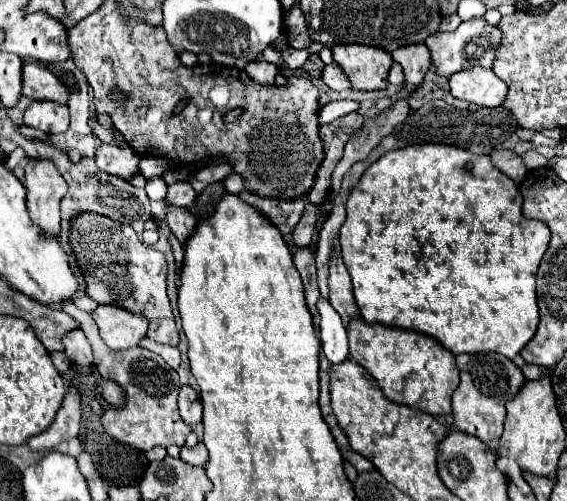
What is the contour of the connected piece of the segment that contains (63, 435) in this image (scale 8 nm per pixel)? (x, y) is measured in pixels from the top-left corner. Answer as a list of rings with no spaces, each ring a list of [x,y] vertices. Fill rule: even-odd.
[[[68,382],[68,394],[62,402],[62,408],[58,410],[52,426],[44,430],[38,436],[32,436],[28,440],[28,446],[36,452],[40,450],[52,450],[56,444],[78,436],[80,430],[80,418],[82,418],[82,408],[80,408],[80,390],[74,382]]]

